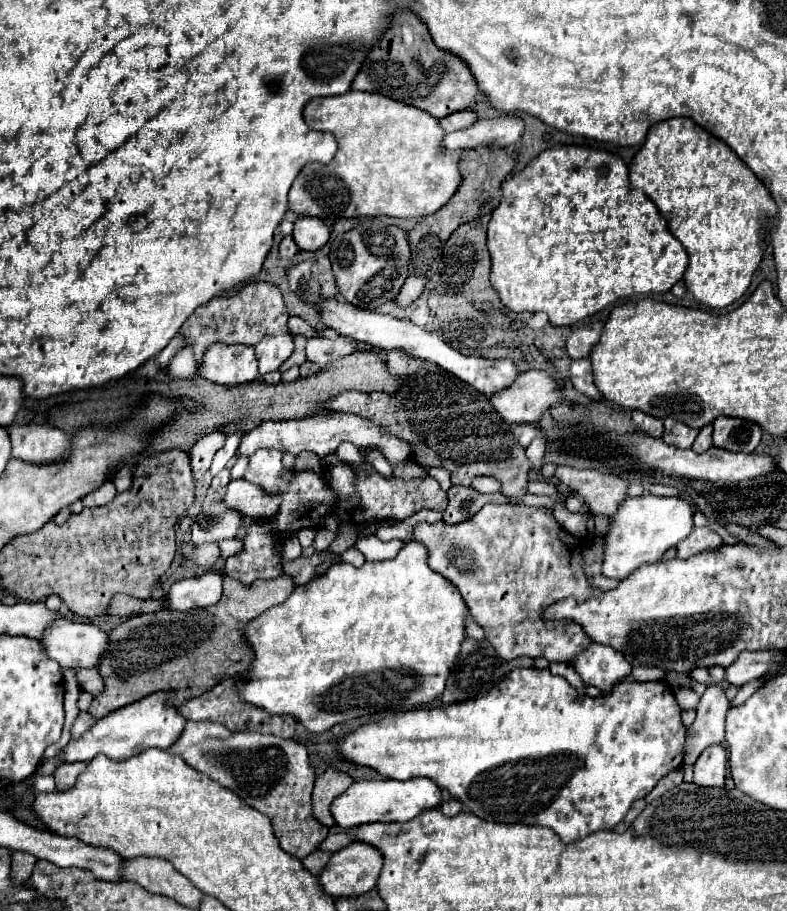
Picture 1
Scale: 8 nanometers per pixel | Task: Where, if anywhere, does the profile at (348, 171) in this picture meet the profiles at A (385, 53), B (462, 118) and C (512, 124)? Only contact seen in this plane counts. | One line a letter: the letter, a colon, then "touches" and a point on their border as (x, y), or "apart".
A: touches (398, 100)
B: touches (441, 126)
C: touches (448, 148)

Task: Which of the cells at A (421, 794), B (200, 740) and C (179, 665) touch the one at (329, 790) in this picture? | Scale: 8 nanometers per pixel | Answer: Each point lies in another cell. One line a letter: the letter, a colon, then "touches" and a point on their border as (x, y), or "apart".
A: touches (335, 798)
B: touches (311, 806)
C: apart

